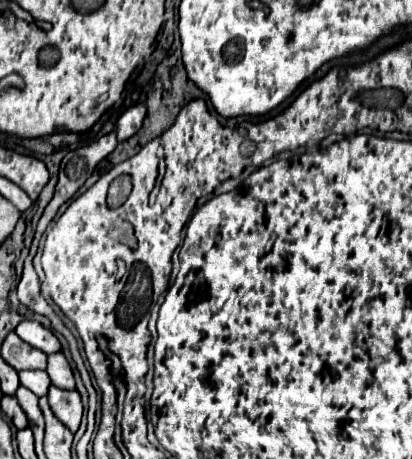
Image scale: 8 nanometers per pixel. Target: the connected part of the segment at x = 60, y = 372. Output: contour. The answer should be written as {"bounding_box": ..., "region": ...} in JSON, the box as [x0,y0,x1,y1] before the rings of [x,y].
{"bounding_box":[46,352,74,390],"region":[[[56,352],[56,354],[48,356],[46,372],[48,372],[54,386],[64,388],[64,390],[74,390],[74,376],[72,376],[70,364],[66,362],[62,352]]]}

